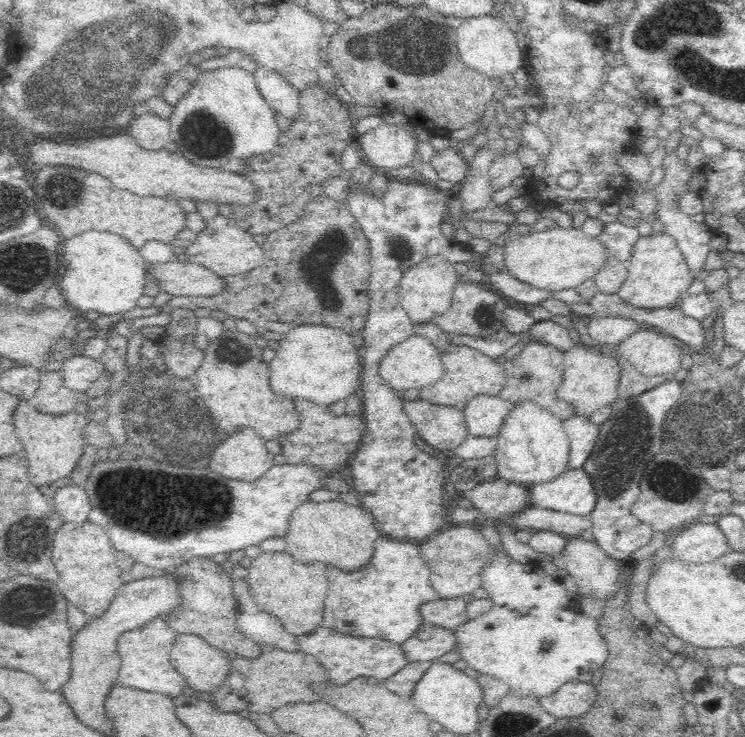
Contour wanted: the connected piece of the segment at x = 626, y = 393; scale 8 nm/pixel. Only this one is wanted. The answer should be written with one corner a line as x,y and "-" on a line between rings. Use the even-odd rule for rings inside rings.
598,348
598,350
600,350
604,354
616,355
616,357
617,357
618,364
620,365
620,380
618,381
618,386
617,386
617,398
618,399
628,399
630,397
635,397
636,395
639,395
641,392
644,392
644,391
656,388
657,386
660,386
660,383
663,383
666,380
666,378
664,378
662,376
651,376
651,377
649,377
648,375
645,375
644,373
641,373
639,370
636,370
636,368
634,368
628,361
626,361
626,359
623,359
622,357
617,356
617,354
615,354
614,350
606,349
606,348

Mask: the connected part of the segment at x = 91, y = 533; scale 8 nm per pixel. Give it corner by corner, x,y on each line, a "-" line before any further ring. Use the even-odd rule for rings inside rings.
84,522
80,528
74,528
74,524
64,524
56,532
52,562
60,576
58,588
70,604
80,608
91,620
100,618
108,610
112,598
122,586
120,570
114,560
116,554
106,532
92,522

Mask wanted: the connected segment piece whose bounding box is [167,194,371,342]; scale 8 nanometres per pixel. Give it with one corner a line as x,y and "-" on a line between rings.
322,194
311,200
305,208
304,214
296,219
296,222
292,222
291,225
285,226
284,228
279,228
270,234
264,236
260,239
261,249
263,250
263,261
260,266
255,269
249,270
241,275
225,276
223,279
223,284
225,284
225,289
220,291
217,295
212,296
197,296
197,297
186,297
186,298
170,298
167,305
172,309
184,308
185,310
192,310
198,308
211,309
212,311
222,311
226,315
235,320
249,320
256,327
257,334
264,337
267,341
279,342
284,340
289,330
294,327
309,325
310,323
320,323
324,326
340,327
348,334
352,332
358,332
362,330
365,325
365,320
368,318
369,312
369,296
368,296
368,284
371,273
371,258
370,258
370,248
368,248
368,240
366,240
366,235
362,231
361,226
358,221
354,218
354,215
350,212
346,203
338,202
328,198
326,195

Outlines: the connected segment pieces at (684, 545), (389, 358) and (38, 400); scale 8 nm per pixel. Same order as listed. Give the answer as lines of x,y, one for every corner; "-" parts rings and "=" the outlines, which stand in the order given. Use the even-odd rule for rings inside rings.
696,523
670,536
671,556
683,563
712,563
729,553
726,536
717,524
=
414,333
402,342
396,343
396,346
384,355
379,373
384,383
388,383
388,386
399,394
414,388
420,390
440,380
443,373
441,352
427,338
=
39,371
38,390
29,400
30,406
42,414
63,415
74,411
76,404
85,399
84,394
70,390
61,371

